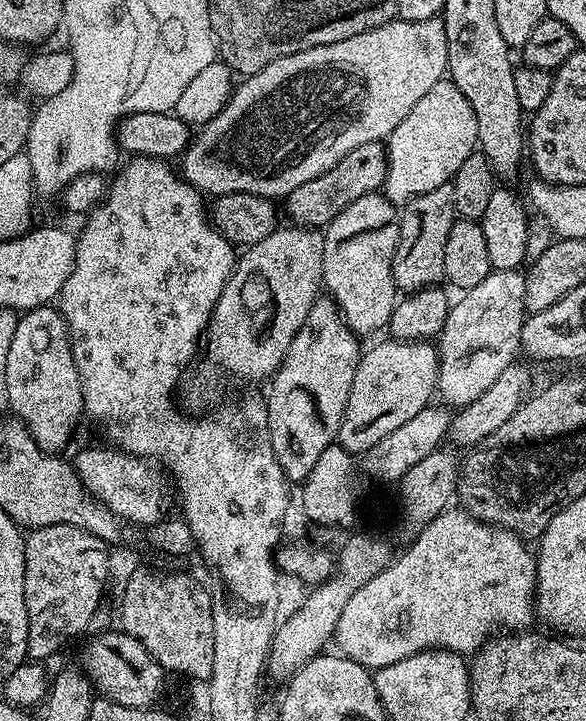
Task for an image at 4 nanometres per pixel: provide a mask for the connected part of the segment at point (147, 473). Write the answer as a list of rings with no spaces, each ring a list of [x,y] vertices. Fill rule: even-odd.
[[[115,446],[107,447],[84,448],[77,454],[74,467],[80,481],[96,499],[104,501],[133,526],[149,526],[165,519],[169,515],[168,507],[174,504],[174,488],[165,469],[155,459],[133,456]]]

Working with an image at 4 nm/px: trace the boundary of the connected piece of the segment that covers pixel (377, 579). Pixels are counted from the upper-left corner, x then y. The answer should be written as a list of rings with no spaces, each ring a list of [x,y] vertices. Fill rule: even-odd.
[[[449,506],[444,509],[442,514],[438,514],[438,518],[434,518],[434,522],[430,522],[430,526],[426,526],[426,530],[422,530],[422,534],[418,534],[418,538],[405,547],[408,548],[405,552],[403,549],[399,555],[393,558],[390,566],[386,566],[386,570],[382,570],[382,574],[374,574],[374,578],[370,578],[370,582],[366,582],[366,586],[362,586],[362,590],[358,590],[358,594],[354,594],[354,598],[350,598],[350,602],[346,602],[346,610],[342,610],[342,618],[338,618],[334,637],[335,643],[340,643],[339,655],[347,656],[349,660],[358,662],[364,668],[375,670],[394,666],[394,662],[402,662],[402,658],[410,658],[414,654],[426,652],[430,648],[447,648],[449,652],[475,654],[501,630],[515,634],[533,627],[532,616],[534,620],[537,580],[537,564],[533,549],[528,549],[524,545],[527,543],[509,528],[499,528],[497,524],[485,524],[483,520],[473,516],[463,507],[460,507],[461,509],[456,507]]]

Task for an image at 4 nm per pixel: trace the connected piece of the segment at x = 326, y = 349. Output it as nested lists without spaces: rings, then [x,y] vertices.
[[[317,298],[310,314],[306,314],[306,322],[302,322],[298,334],[294,334],[294,342],[290,342],[290,350],[286,350],[286,358],[280,363],[280,369],[270,378],[272,389],[266,395],[266,403],[272,445],[290,482],[303,482],[310,470],[314,470],[318,454],[322,454],[322,450],[326,450],[326,446],[339,437],[340,423],[350,398],[350,386],[354,386],[354,374],[362,355],[362,347],[356,340],[359,340],[357,333],[344,320],[335,300]]]

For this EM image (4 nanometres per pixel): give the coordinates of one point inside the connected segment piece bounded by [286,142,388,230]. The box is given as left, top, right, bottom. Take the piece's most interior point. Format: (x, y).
(315, 203)

